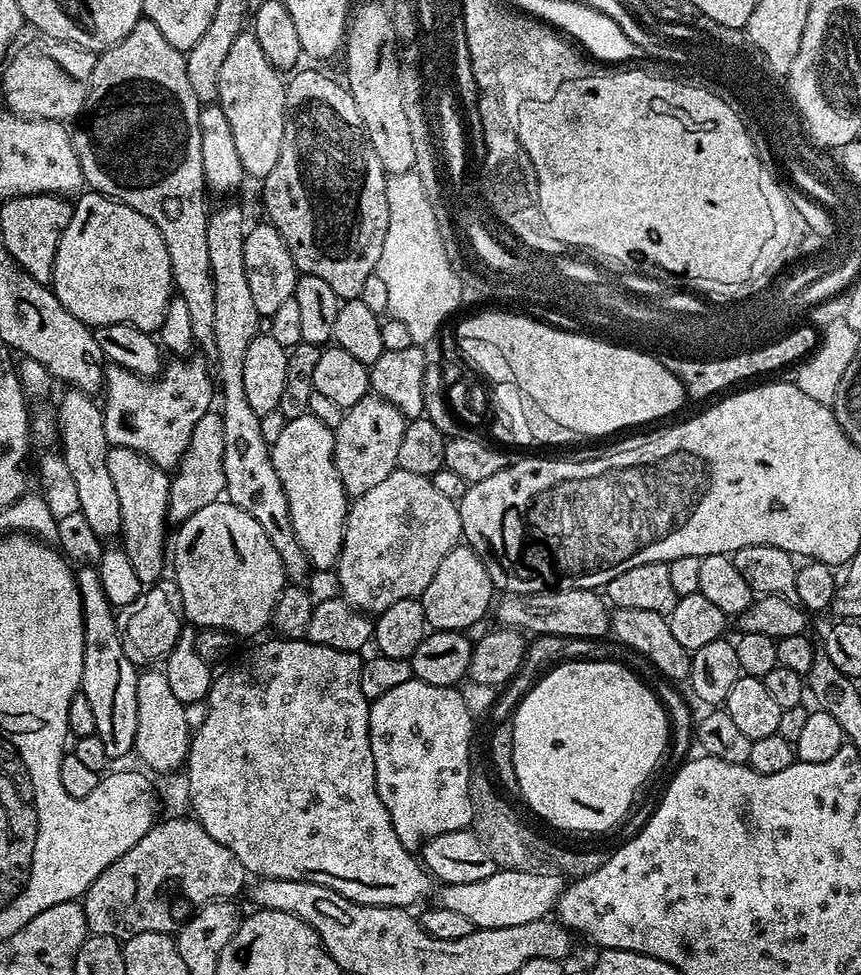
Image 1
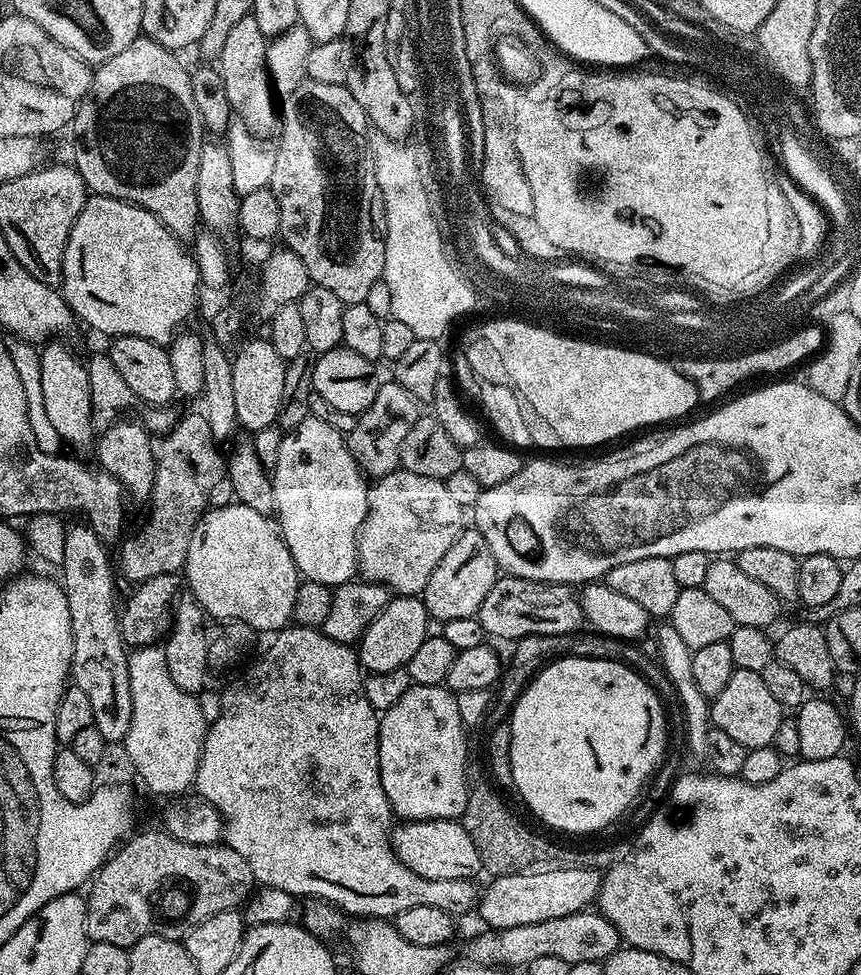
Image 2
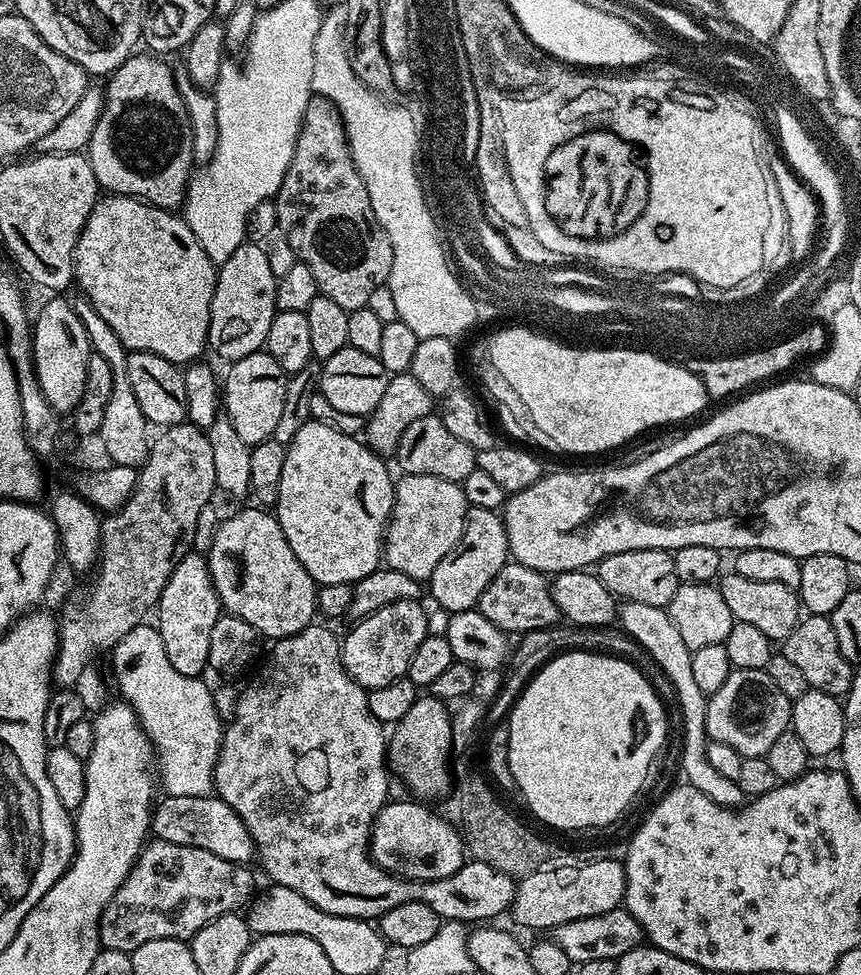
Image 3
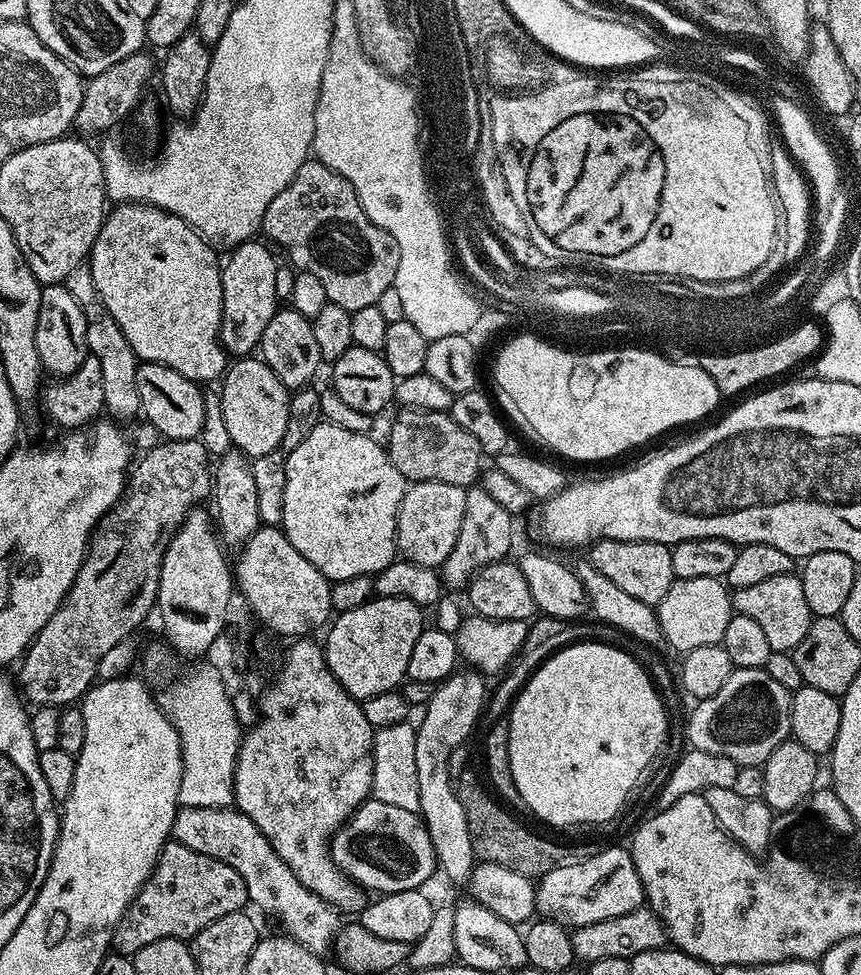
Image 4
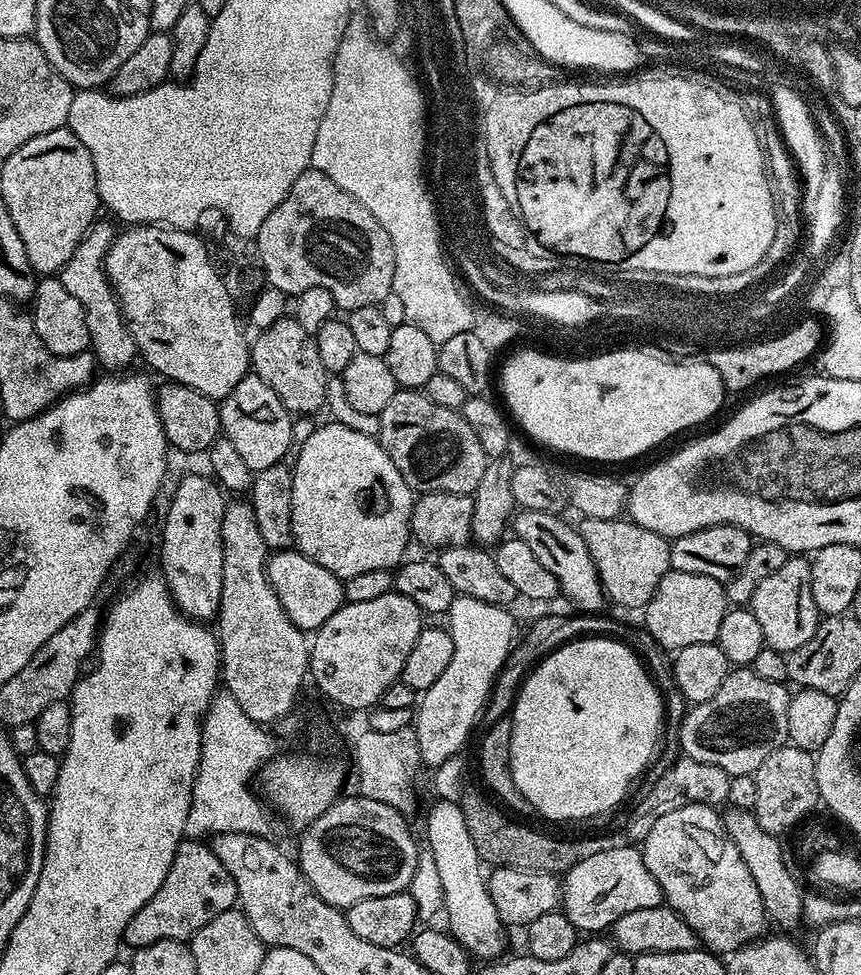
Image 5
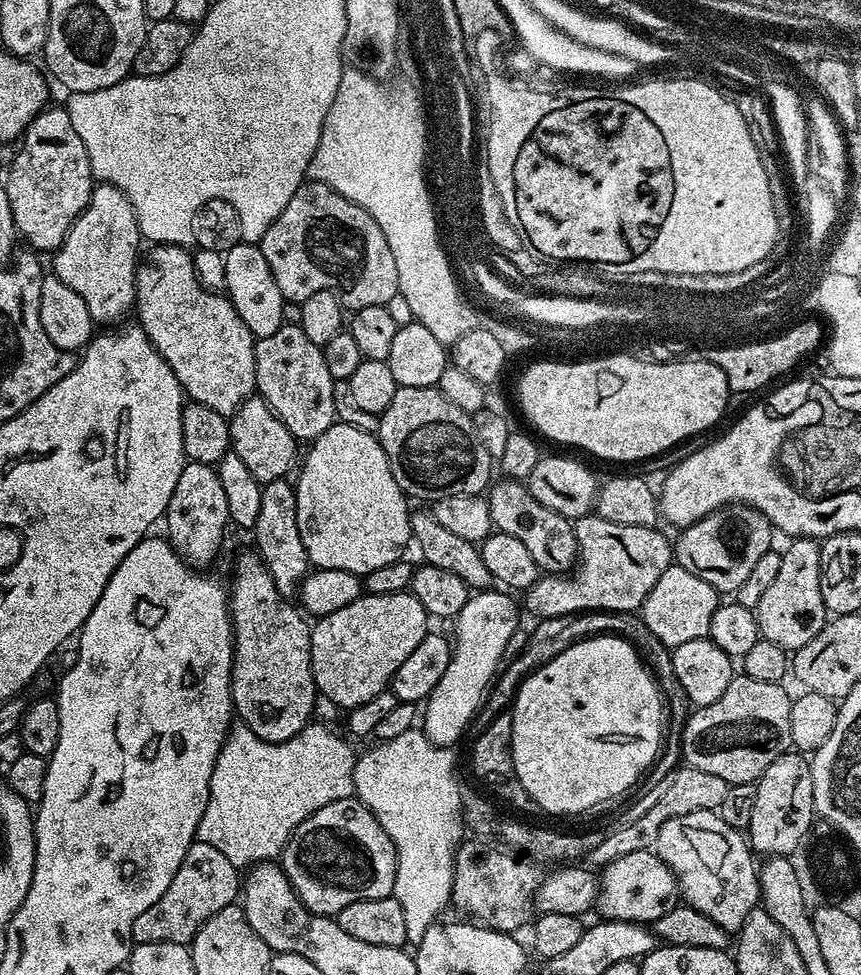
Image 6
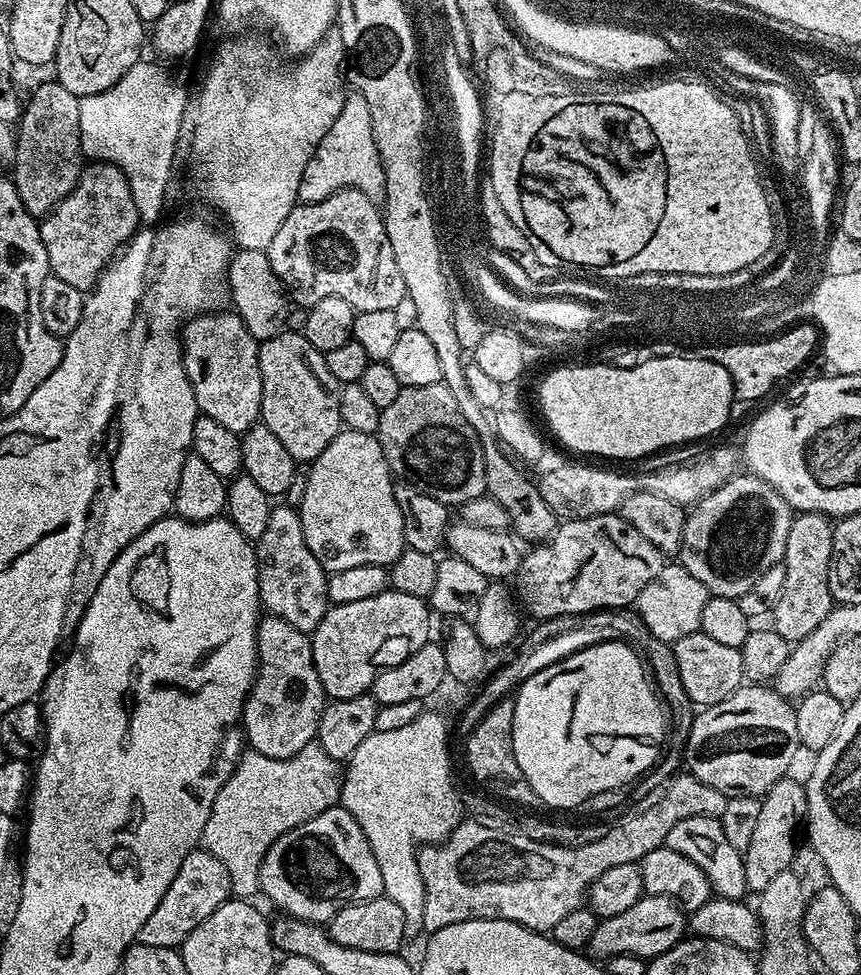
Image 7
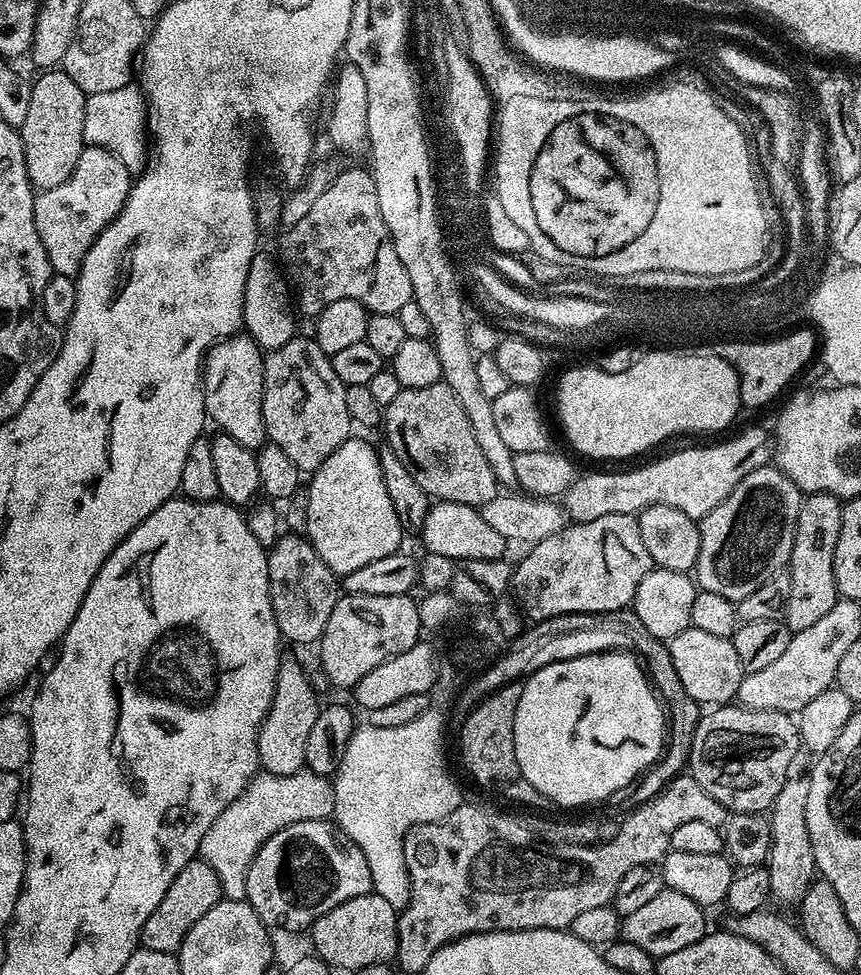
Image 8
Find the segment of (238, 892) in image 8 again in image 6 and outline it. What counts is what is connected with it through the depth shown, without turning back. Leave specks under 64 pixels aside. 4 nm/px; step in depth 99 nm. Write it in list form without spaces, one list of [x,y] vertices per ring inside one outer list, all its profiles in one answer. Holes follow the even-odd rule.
[[[239,722],[228,729],[222,750],[214,762],[214,774],[210,774],[210,798],[206,802],[206,812],[198,822],[196,838],[199,843],[214,846],[237,870],[247,869],[254,864],[272,862],[283,852],[294,830],[310,814],[338,802],[355,793],[354,770],[357,753],[336,732],[331,732],[324,724],[309,722],[294,738],[286,742],[266,742],[250,730],[250,726]]]

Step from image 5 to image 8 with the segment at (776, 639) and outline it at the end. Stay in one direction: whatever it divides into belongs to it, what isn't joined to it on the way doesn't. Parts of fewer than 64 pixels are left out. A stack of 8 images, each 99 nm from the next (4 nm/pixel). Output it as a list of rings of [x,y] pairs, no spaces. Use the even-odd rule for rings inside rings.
[[[813,492],[800,505],[794,530],[794,550],[786,571],[790,574],[790,602],[786,602],[783,621],[793,633],[805,630],[829,613],[838,599],[834,582],[834,546],[838,546],[838,530],[842,530],[841,497]]]

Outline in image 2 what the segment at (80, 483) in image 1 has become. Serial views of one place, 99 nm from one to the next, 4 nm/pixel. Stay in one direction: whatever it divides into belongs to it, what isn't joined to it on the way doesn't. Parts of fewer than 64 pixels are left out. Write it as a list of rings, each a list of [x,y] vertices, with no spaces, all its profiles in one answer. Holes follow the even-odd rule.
[[[48,342],[40,348],[42,362],[42,399],[46,402],[46,415],[50,418],[54,430],[71,448],[84,448],[93,443],[94,429],[90,410],[90,382],[88,370],[83,359],[68,352],[64,342]]]

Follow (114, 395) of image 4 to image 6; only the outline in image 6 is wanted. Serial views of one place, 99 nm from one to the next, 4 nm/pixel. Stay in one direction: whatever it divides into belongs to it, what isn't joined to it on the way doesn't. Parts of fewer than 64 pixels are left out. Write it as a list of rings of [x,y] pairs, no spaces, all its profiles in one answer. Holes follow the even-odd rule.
[[[97,183],[92,189],[92,197],[87,206],[78,214],[78,218],[70,226],[66,238],[51,257],[51,275],[58,277],[74,294],[82,294],[82,302],[86,302],[86,310],[90,310],[90,318],[97,325],[116,326],[125,319],[127,312],[133,311],[136,302],[136,269],[138,256],[136,251],[142,245],[138,218],[134,214],[134,206],[130,206],[130,198],[118,190],[118,186]]]

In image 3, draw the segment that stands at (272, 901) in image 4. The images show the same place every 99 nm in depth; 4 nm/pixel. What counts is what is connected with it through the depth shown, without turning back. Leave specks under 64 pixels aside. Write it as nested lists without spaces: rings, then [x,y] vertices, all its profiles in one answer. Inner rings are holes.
[[[209,794],[198,798],[182,798],[165,795],[163,799],[161,804],[159,801],[155,805],[152,812],[150,832],[155,839],[174,842],[174,846],[194,846],[198,850],[210,850],[210,854],[218,854],[218,858],[226,858],[226,862],[235,864],[247,865],[248,859],[256,856],[256,843],[250,838],[250,830],[246,830],[242,818],[238,818],[238,814],[234,814],[234,810],[230,810],[230,806],[226,806],[226,802],[219,796]]]

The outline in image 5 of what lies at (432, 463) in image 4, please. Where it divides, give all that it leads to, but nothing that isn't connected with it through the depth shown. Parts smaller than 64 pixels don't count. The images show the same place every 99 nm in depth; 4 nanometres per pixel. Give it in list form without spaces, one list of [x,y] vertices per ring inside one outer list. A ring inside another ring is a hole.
[[[397,390],[379,417],[379,442],[413,493],[475,492],[478,482],[482,482],[482,474],[486,474],[490,457],[486,450],[482,450],[482,442],[478,442],[474,430],[466,426],[466,418],[457,409],[438,406],[438,402],[431,400],[424,390]]]

